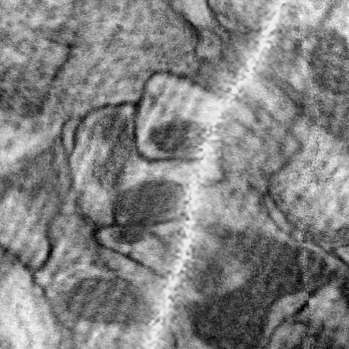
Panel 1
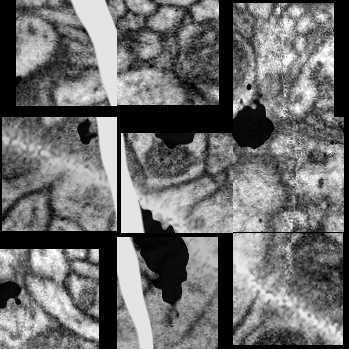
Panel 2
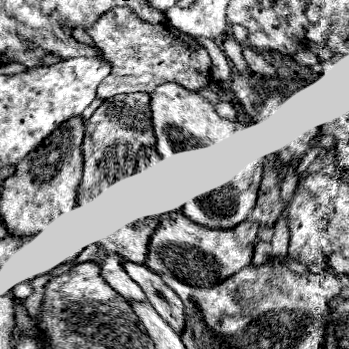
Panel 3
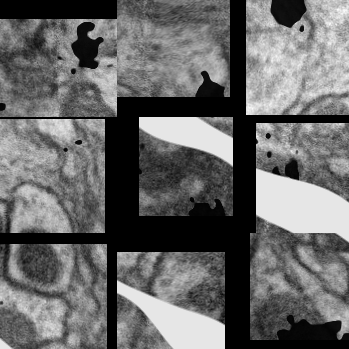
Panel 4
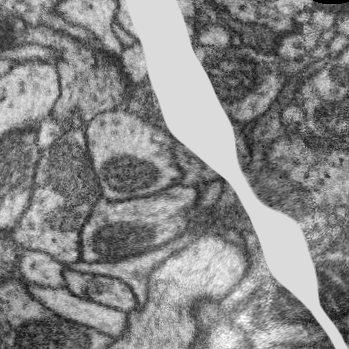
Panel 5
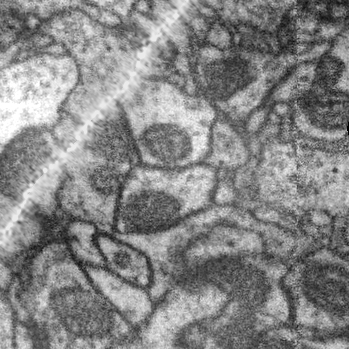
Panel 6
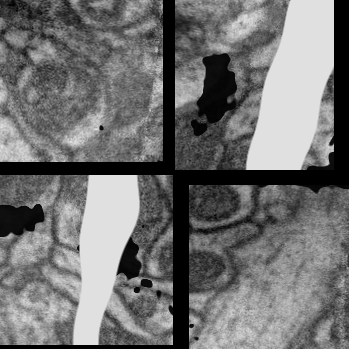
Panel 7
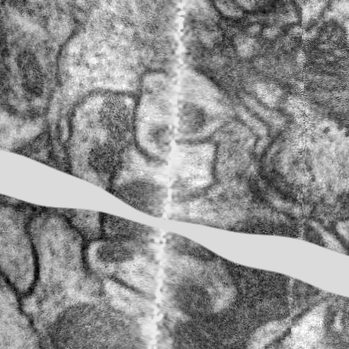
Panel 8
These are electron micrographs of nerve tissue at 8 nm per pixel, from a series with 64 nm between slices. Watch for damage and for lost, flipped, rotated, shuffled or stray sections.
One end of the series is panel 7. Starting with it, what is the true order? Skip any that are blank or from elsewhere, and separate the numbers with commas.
7, 2, 5, 6, 3, 4, 1, 8

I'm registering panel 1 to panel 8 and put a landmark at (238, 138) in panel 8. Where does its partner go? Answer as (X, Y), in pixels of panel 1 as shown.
(249, 148)

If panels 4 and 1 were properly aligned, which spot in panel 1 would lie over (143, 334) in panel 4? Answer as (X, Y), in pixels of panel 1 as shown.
(71, 199)

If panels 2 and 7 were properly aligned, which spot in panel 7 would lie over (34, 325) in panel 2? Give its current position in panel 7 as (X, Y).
(59, 310)

